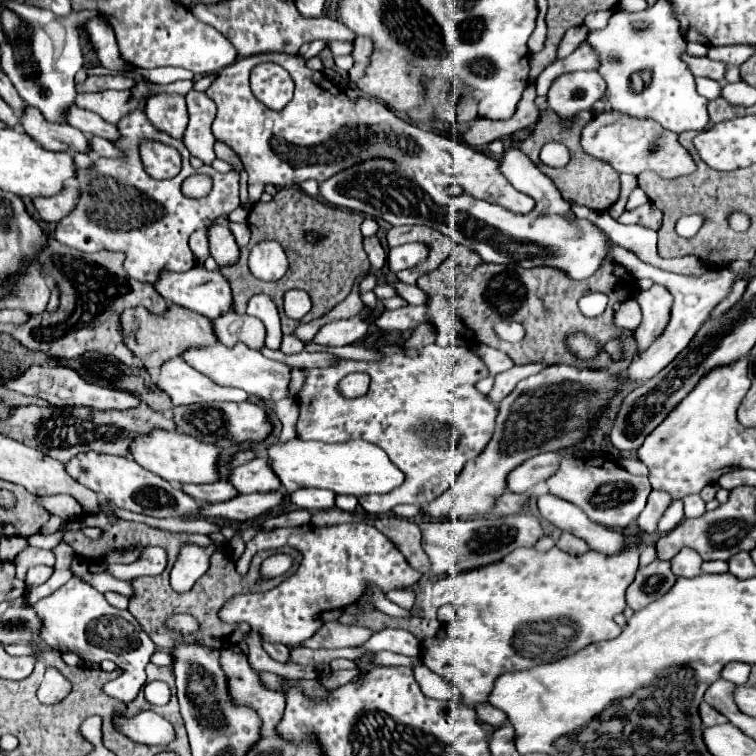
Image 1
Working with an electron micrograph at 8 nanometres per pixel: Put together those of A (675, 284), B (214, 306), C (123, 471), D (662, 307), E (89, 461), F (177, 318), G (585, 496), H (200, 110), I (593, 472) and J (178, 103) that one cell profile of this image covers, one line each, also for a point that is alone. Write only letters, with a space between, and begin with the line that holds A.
A
B
C E
D
F
G I
H
J

